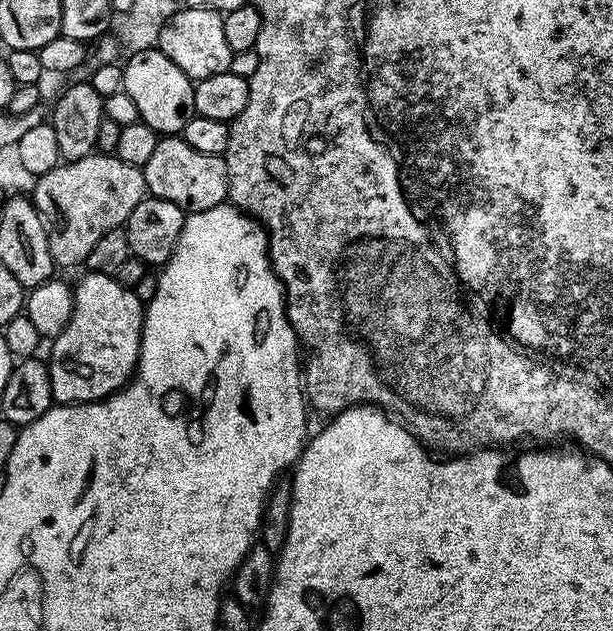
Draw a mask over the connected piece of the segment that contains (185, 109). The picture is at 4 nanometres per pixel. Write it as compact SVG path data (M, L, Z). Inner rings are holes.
M157 46L131 54L122 68L122 90L136 101L139 120L162 137L181 136L184 125L194 118L194 85L195 80L187 77L176 61L168 61Z

